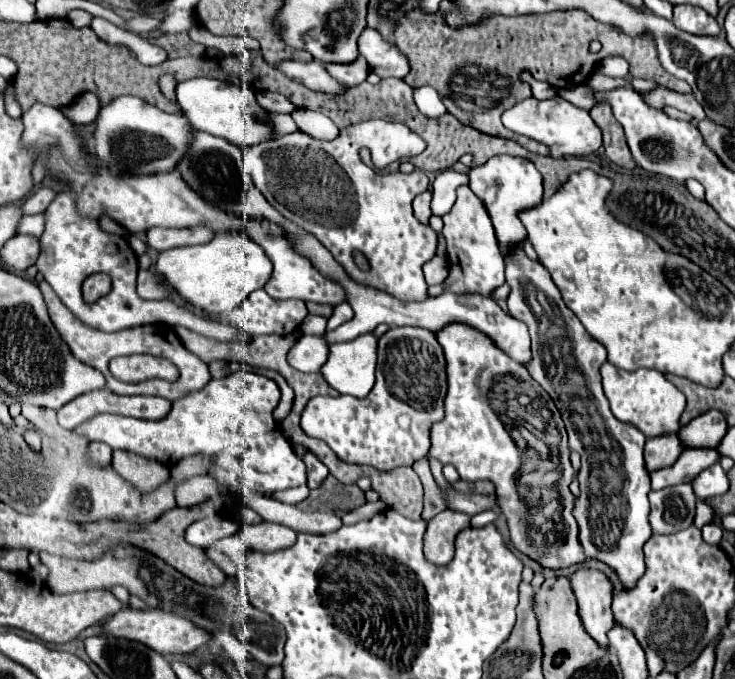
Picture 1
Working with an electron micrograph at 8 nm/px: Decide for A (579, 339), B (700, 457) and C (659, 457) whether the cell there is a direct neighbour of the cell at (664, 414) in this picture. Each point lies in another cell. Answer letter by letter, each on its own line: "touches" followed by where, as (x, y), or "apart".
A: touches (609, 405)
B: apart
C: touches (661, 435)

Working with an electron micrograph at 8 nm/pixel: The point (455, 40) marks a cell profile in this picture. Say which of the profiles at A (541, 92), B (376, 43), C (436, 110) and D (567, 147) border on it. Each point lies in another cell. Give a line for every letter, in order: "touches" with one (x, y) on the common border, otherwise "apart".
A: touches (545, 82)
B: touches (403, 56)
C: touches (437, 94)
D: touches (505, 111)

